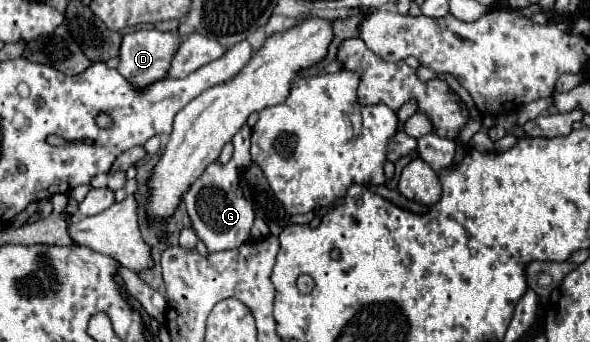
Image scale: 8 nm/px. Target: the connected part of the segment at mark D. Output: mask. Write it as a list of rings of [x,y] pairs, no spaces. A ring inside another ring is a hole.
[[[138,30],[130,32],[122,38],[120,46],[120,64],[118,72],[134,86],[134,88],[148,88],[148,84],[154,84],[156,80],[168,78],[168,68],[172,62],[172,56],[178,52],[182,44],[180,34],[174,32],[160,32],[160,30]]]

